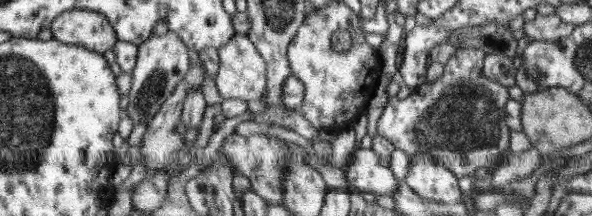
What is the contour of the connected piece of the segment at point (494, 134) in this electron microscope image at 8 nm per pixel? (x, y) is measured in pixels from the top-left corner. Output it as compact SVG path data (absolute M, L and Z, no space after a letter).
M460 45L438 79L413 89L404 100L393 97L387 101L376 122L377 134L388 138L395 149L404 150L411 160L417 153L434 155L438 163L454 171L460 178L477 174L477 170L497 170L504 156L511 152L508 127L505 124L505 104L510 98L507 86L493 82L481 73L485 56L485 50Z

